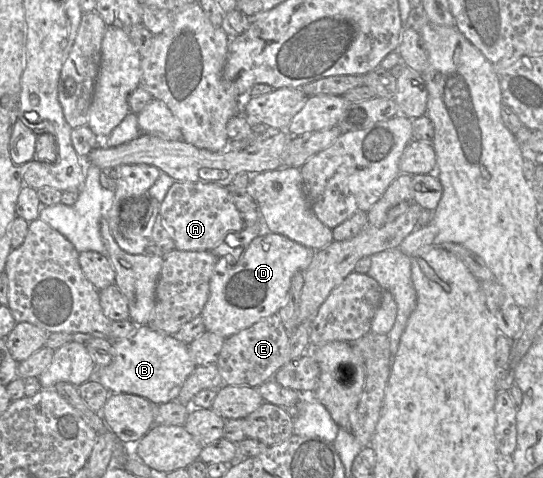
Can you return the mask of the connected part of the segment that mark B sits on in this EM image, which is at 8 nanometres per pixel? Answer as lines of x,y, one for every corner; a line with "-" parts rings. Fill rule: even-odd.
148,324
137,327
129,337
112,340
112,355
109,365
97,367
94,378
111,393
138,395
158,405
173,402
185,380
196,368
188,344

